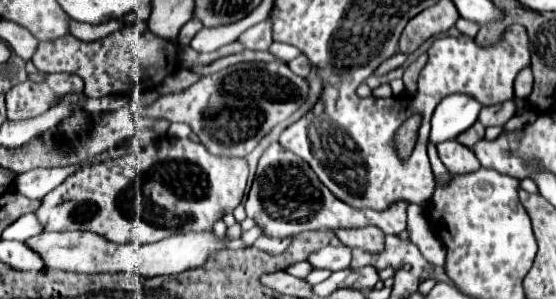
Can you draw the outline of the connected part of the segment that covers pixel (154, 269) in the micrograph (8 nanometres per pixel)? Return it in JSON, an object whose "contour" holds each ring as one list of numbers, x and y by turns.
{"contour":[[213,229,211,231,189,231,171,235,159,243,149,245,117,245,107,239,103,239,97,233,89,231,63,231,63,233,49,233,43,231,35,237,29,237,25,245,35,251,43,261,43,271,59,269,59,271,71,271,71,273,113,273,113,271,131,271,145,277,153,275,173,275,183,273,189,269,203,267,207,261,211,261,219,251,227,249,229,243,227,237,219,237]]}

